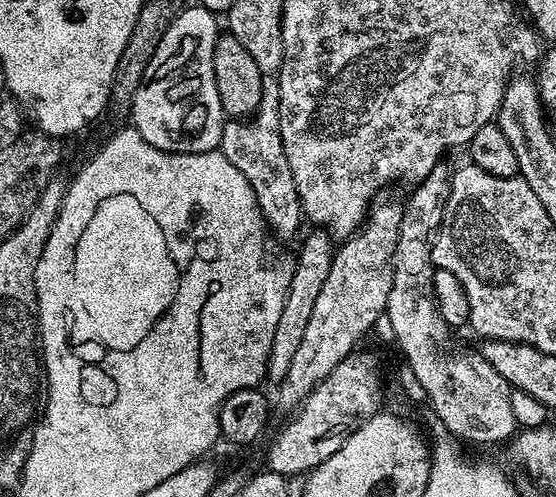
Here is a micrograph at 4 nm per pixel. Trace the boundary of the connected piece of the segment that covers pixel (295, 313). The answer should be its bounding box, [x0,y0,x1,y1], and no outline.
[267,230,335,384]

